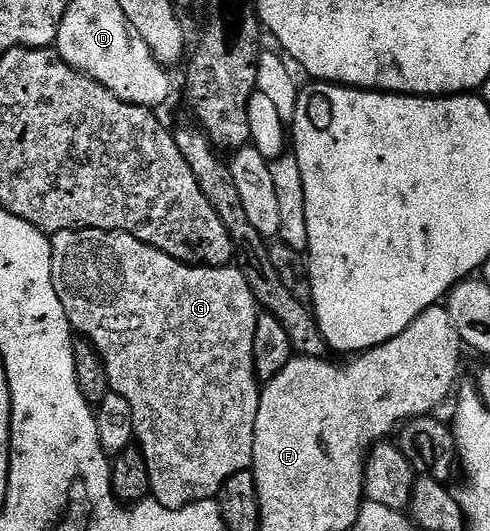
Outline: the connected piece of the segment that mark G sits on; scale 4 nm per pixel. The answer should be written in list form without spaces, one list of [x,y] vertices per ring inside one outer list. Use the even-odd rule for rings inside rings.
[[[66,229],[54,234],[51,237],[51,262],[53,263],[55,290],[65,307],[67,317],[71,320],[72,330],[79,332],[80,329],[83,332],[80,334],[90,341],[95,350],[103,356],[112,390],[127,399],[132,407],[135,423],[134,440],[145,455],[145,463],[149,463],[153,500],[161,503],[161,507],[183,509],[195,501],[218,498],[223,492],[223,484],[226,481],[230,481],[231,477],[237,475],[242,469],[252,468],[253,443],[261,392],[261,382],[259,376],[255,374],[253,339],[257,331],[257,319],[261,306],[255,300],[255,293],[249,287],[246,272],[242,268],[235,269],[236,267],[208,269],[205,265],[187,265],[183,261],[173,259],[157,247],[141,243],[141,239],[133,235],[114,233],[108,229]]]

